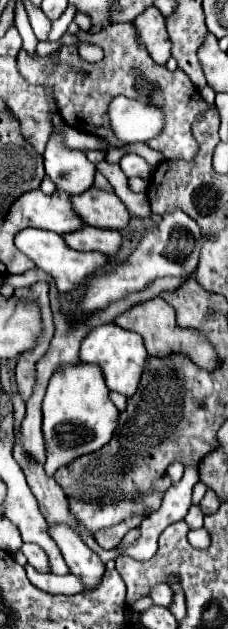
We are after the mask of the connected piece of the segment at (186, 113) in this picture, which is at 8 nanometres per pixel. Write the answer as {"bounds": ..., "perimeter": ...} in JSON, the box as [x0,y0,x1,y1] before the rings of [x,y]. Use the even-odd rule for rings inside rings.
{"bounds":[19,22,211,160],"perimeter":[[[131,22],[111,24],[103,28],[99,34],[81,34],[89,44],[97,44],[103,48],[105,58],[101,62],[89,64],[77,54],[77,46],[63,46],[57,52],[57,62],[51,70],[51,58],[45,56],[29,56],[25,50],[19,50],[19,74],[29,82],[45,82],[53,90],[57,110],[63,122],[75,130],[95,134],[99,138],[117,142],[111,124],[109,124],[109,102],[123,94],[133,100],[141,100],[157,106],[165,114],[165,124],[159,136],[147,140],[145,144],[161,152],[167,160],[191,160],[195,156],[195,138],[191,136],[191,124],[199,118],[199,112],[205,112],[211,104],[207,104],[201,94],[195,90],[185,72],[169,72],[165,66],[159,66],[147,54],[147,48],[137,38],[137,30]]]}

